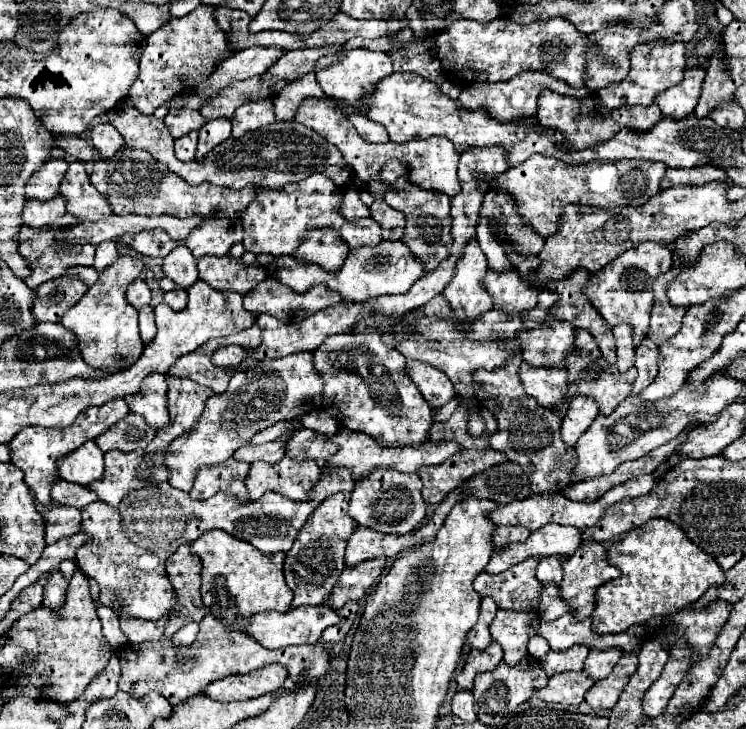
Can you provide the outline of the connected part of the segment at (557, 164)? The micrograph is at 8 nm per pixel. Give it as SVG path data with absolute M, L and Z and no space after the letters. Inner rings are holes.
M530 156L524 164L508 168L494 180L492 188L508 190L514 196L520 216L526 224L534 228L540 236L552 236L558 230L560 210L566 204L582 204L594 208L614 208L614 206L640 206L646 204L656 192L660 192L660 182L664 178L666 164L652 164L652 160L618 160L618 162L588 162L588 164L564 164L562 160L548 156Z

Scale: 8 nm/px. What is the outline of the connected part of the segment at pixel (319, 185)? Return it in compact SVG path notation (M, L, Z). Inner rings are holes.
M312 174L298 184L284 186L282 190L260 188L256 200L242 214L242 226L244 226L242 244L252 254L262 254L262 252L274 256L292 254L300 246L304 232L332 226L350 248L376 246L382 240L380 226L374 222L374 226L362 228L356 222L348 222L346 218L342 218L338 212L342 198L344 198L344 190L336 188L336 184L332 184L332 180L328 180L324 174Z

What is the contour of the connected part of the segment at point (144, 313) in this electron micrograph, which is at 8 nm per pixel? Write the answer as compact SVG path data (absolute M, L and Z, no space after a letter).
M144 306L140 310L140 334L142 334L142 342L146 346L156 336L156 322L154 322L154 308L152 306Z

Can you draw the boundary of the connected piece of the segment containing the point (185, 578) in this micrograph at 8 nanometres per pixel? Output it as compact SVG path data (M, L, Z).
M190 544L180 546L168 558L168 576L172 576L172 586L176 588L176 606L190 606L190 616L172 614L166 624L164 636L172 636L188 622L198 622L206 612L200 600L200 558L190 554Z

